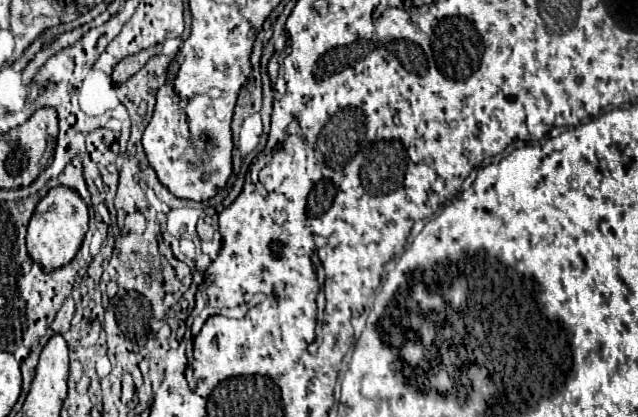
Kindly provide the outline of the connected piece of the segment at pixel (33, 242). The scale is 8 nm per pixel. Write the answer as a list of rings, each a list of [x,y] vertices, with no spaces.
[[[66,186],[50,188],[46,196],[36,204],[28,224],[26,244],[30,256],[36,262],[42,262],[46,270],[54,270],[54,266],[66,266],[66,262],[70,262],[76,256],[86,230],[88,230],[88,206],[80,198],[80,194]]]

